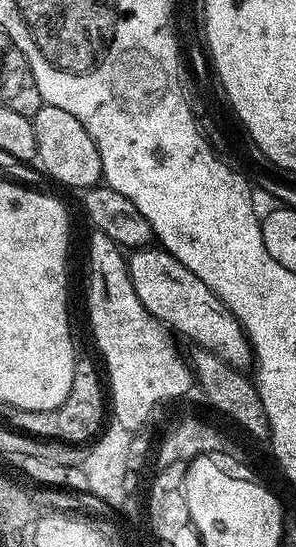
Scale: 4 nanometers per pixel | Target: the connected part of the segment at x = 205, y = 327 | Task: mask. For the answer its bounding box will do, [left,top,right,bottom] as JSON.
[127,245,254,372]

